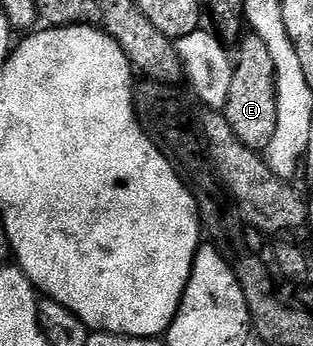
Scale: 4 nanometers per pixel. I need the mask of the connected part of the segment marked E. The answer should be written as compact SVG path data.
M247 35L237 44L239 57L236 55L233 60L233 82L225 89L225 115L229 126L233 126L233 134L237 134L237 138L241 138L241 142L245 142L245 146L254 152L262 153L277 128L275 67L273 58L269 58L269 46L265 46L259 36Z

